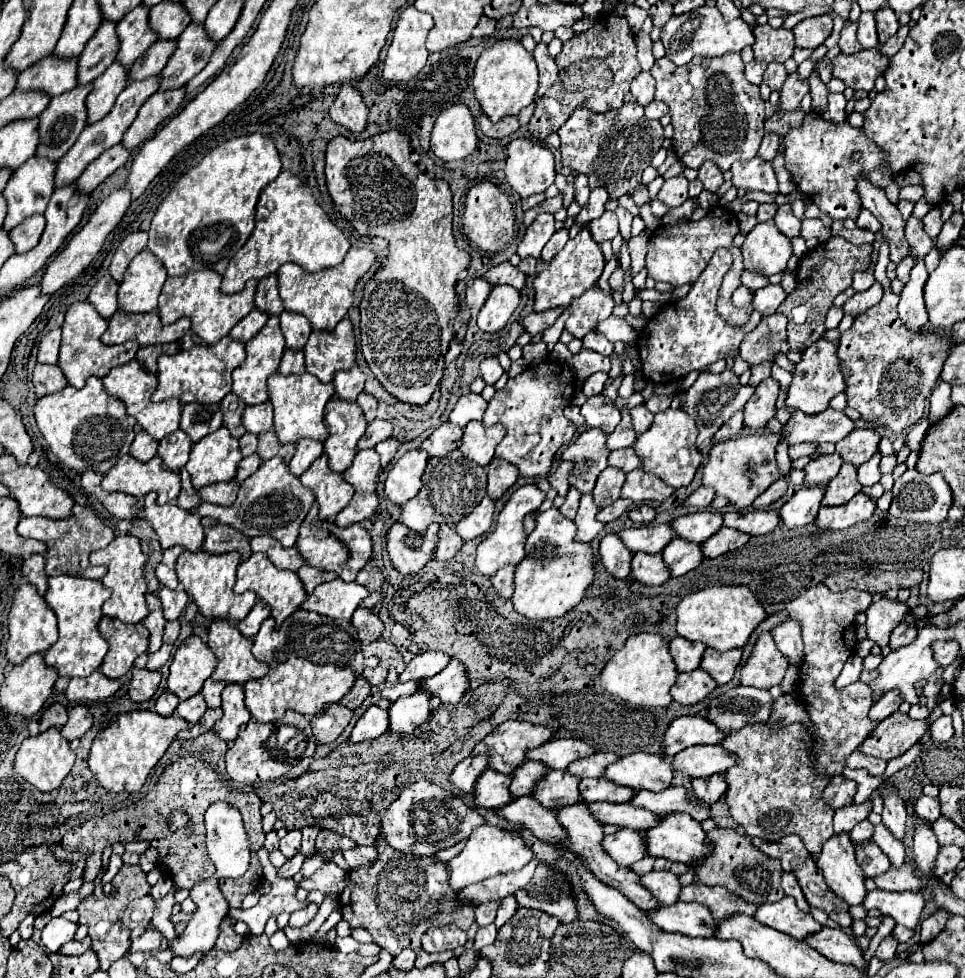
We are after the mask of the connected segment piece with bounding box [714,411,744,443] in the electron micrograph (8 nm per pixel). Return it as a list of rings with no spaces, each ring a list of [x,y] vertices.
[[[738,411],[736,415],[732,415],[732,419],[728,423],[724,423],[720,427],[720,431],[716,431],[714,435],[714,443],[720,443],[720,441],[728,441],[732,437],[736,437],[740,433],[740,429],[744,427],[744,415],[742,411]]]

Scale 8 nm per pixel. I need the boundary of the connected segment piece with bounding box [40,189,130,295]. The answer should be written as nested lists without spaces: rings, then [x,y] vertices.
[[[118,189],[118,191],[112,191],[102,203],[100,207],[92,213],[90,221],[78,231],[72,235],[72,239],[68,241],[68,245],[54,257],[54,261],[50,261],[50,265],[46,267],[44,275],[42,275],[42,281],[40,281],[40,293],[42,295],[52,295],[56,293],[58,289],[62,289],[66,283],[70,283],[72,279],[76,279],[90,263],[92,259],[96,257],[96,253],[102,249],[108,233],[120,223],[120,219],[124,217],[126,209],[130,205],[130,193],[126,189]]]

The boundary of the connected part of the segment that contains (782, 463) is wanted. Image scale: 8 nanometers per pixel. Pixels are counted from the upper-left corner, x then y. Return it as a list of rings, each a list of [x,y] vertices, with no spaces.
[[[783,439],[776,448],[776,462],[780,471],[787,475],[791,470],[791,459],[788,455],[788,442]]]

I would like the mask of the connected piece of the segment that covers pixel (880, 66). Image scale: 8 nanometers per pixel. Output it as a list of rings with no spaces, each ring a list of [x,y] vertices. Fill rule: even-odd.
[[[862,49],[854,55],[838,53],[832,59],[832,77],[842,79],[854,91],[874,89],[874,81],[888,67],[888,57],[882,57],[878,49]]]

